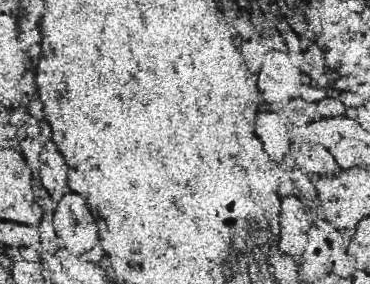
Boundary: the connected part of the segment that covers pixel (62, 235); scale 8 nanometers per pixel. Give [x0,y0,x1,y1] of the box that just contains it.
[54,193,98,257]

